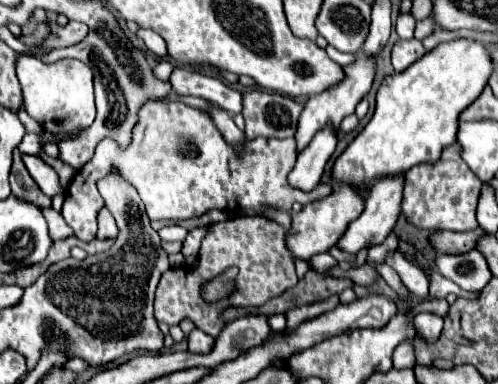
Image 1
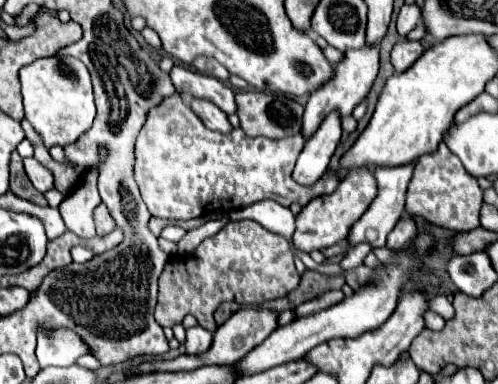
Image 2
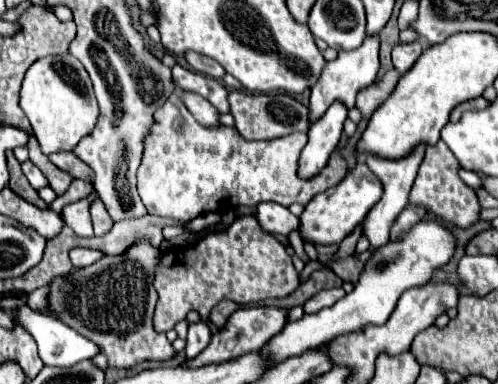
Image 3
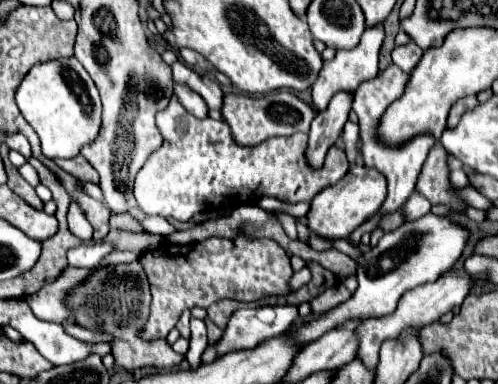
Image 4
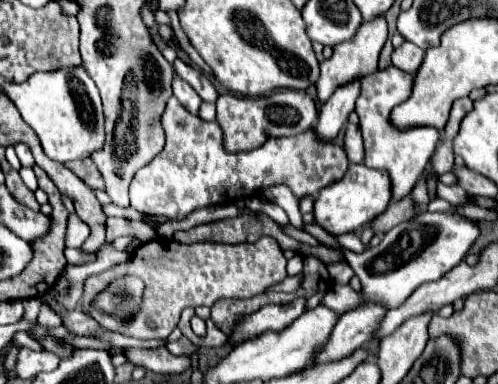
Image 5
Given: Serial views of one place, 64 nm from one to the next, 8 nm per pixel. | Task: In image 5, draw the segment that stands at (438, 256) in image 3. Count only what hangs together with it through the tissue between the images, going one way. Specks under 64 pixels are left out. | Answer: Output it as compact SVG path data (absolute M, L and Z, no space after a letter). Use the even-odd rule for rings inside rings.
M420 212L408 222L402 222L388 230L382 238L382 242L374 248L366 248L362 254L350 252L346 248L340 248L340 254L344 254L346 262L354 268L356 276L362 282L362 298L364 302L382 302L386 308L398 308L420 284L440 280L450 268L460 264L476 238L480 236L480 226L476 220L464 218L460 214L450 214L450 212Z

